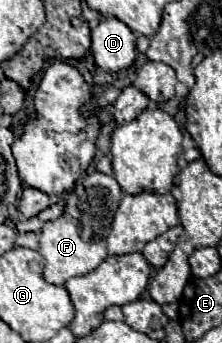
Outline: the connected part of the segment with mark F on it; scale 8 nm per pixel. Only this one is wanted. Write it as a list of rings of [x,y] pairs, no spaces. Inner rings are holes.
[[[89,169],[85,175],[81,175],[81,179],[75,183],[73,191],[67,195],[67,207],[65,213],[55,219],[55,221],[47,221],[41,229],[41,239],[39,239],[39,253],[45,259],[45,271],[43,271],[43,279],[51,285],[65,285],[67,279],[71,277],[81,277],[87,275],[91,271],[97,269],[97,265],[107,257],[107,235],[111,231],[111,221],[113,215],[119,207],[121,201],[121,187],[119,183],[111,177],[111,175],[103,175],[97,169]]]

